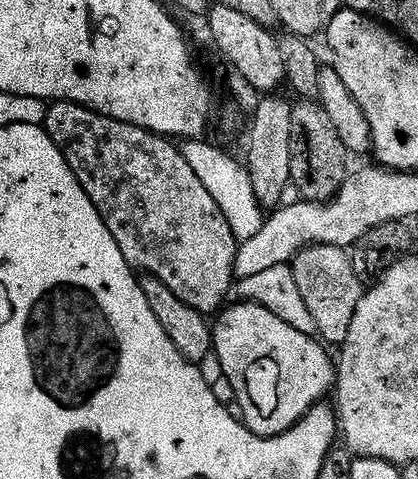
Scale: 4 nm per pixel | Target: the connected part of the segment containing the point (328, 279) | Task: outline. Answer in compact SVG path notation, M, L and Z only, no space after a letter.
M314 245L304 247L291 264L295 285L299 285L299 293L315 321L316 334L329 345L347 341L351 317L355 317L355 309L359 309L363 294L363 280L357 276L357 267L349 254L343 247Z

